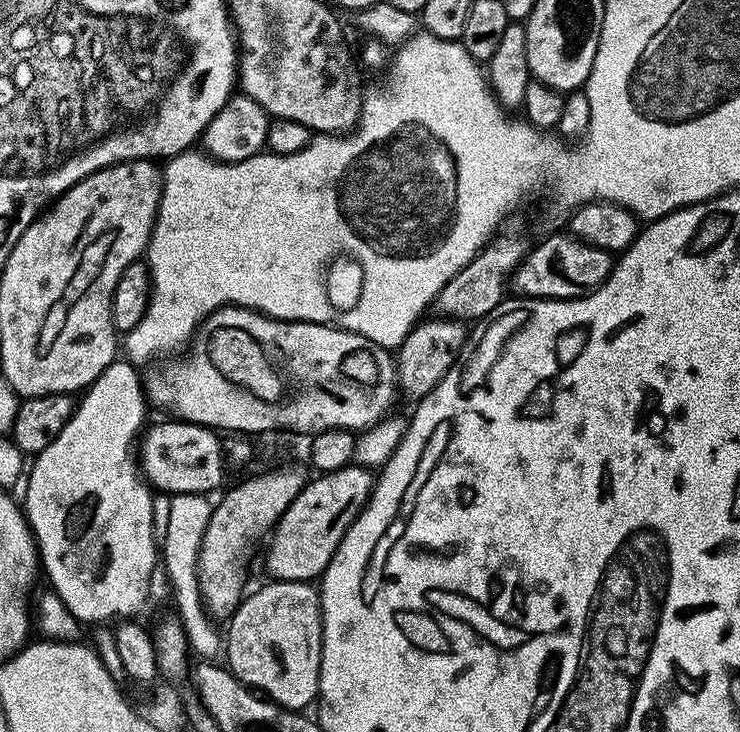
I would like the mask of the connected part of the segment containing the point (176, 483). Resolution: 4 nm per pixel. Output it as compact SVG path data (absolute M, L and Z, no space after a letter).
M179 418L167 419L153 428L151 425L139 441L138 464L145 481L157 493L212 494L223 482L224 468L226 469L221 437L216 437L219 435L203 424L190 424Z

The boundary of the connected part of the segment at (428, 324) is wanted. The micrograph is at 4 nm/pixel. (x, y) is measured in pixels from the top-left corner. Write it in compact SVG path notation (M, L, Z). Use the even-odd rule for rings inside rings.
M434 316L434 319L428 319L423 319L413 325L407 338L399 345L396 352L397 385L403 397L405 394L406 397L412 399L412 402L418 402L436 388L438 382L459 360L463 348L468 342L465 323L443 316Z

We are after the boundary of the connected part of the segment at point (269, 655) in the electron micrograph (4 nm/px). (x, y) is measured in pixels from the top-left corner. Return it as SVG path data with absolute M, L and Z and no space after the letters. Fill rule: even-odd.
M272 580L257 592L249 591L236 608L236 613L227 621L226 652L227 667L231 675L243 684L263 694L272 703L289 710L307 709L307 704L320 694L320 655L324 641L324 620L320 617L320 593L315 583L303 580Z

